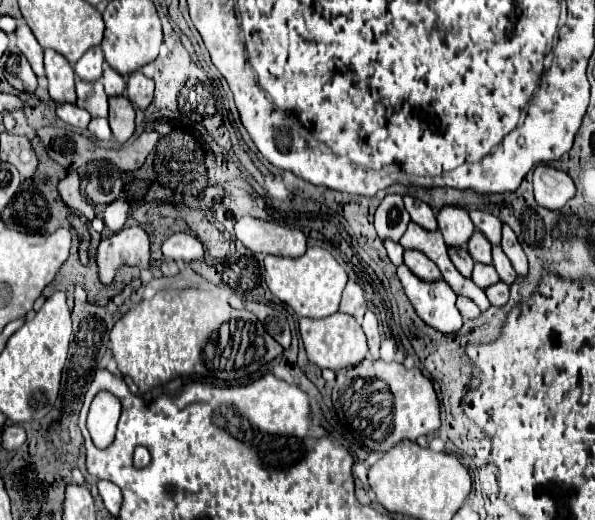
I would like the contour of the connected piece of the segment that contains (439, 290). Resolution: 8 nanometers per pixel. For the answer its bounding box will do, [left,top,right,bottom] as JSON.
[398,264,462,334]

